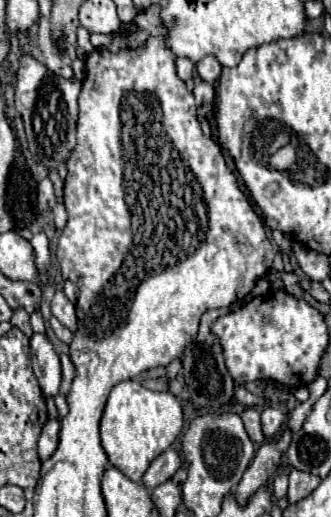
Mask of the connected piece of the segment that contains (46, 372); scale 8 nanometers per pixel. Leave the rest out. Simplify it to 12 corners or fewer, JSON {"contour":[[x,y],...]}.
{"contour":[[46,335],[30,339],[32,369],[44,397],[60,389],[60,359]]}

